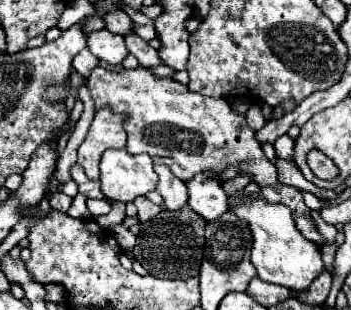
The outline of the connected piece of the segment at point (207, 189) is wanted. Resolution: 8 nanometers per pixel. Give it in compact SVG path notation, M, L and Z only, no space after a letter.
M197 173L195 177L187 179L187 189L189 189L189 201L187 201L189 207L207 221L213 221L215 217L227 211L227 195L221 189L219 181L203 173Z

